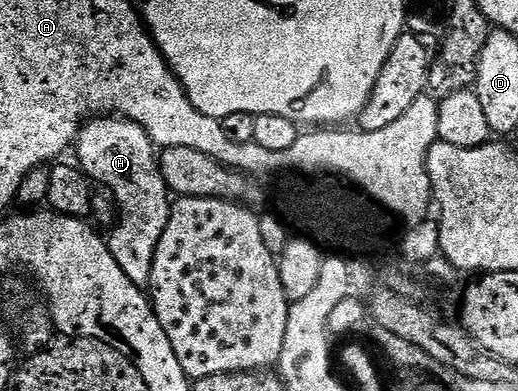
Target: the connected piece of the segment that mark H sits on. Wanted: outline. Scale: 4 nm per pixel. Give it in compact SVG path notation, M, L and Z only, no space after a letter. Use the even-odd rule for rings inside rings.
M93 117L80 128L76 136L75 162L93 184L105 187L118 218L111 228L112 236L106 242L114 261L122 273L141 289L147 288L154 265L154 253L158 253L158 241L166 233L170 221L173 200L168 183L160 172L158 148L146 132L123 117ZM120 219L120 220L119 220ZM116 227L116 228L115 228Z

